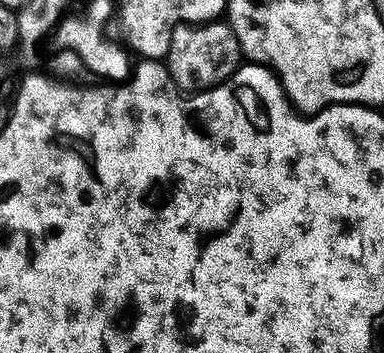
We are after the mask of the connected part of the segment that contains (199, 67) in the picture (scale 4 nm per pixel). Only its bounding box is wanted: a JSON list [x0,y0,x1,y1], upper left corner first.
[164,20,243,92]

